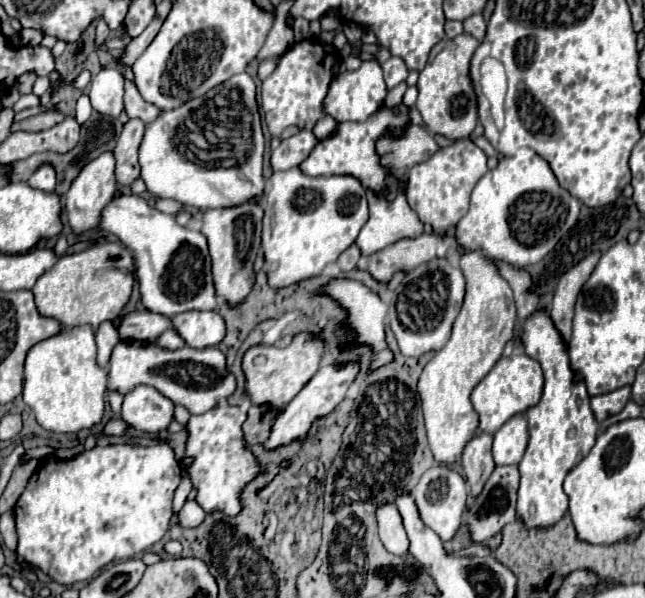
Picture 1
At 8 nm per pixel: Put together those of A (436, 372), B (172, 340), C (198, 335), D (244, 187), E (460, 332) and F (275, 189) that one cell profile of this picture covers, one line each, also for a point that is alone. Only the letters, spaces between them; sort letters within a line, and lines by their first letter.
A E
B
C
D
F

